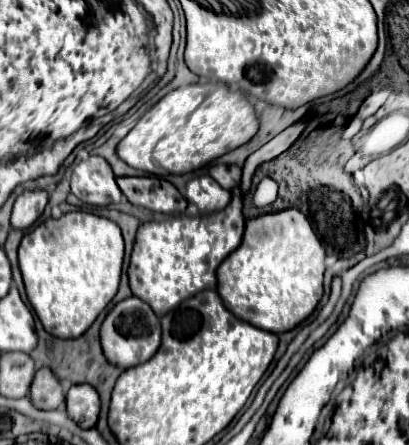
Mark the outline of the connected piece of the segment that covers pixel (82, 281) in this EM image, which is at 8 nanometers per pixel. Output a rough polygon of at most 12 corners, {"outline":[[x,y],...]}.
{"outline":[[85,211],[19,245],[45,331],[81,337],[115,297],[121,229]]}

